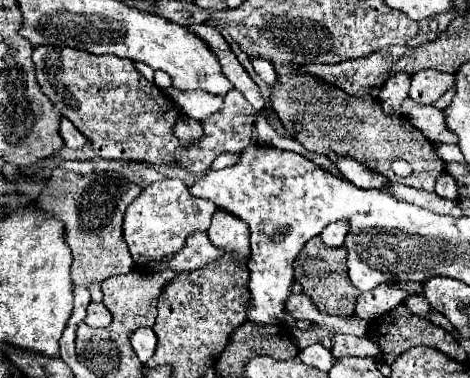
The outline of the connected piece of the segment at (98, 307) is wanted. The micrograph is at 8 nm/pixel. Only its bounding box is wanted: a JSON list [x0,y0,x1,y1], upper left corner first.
[84,302,112,328]

